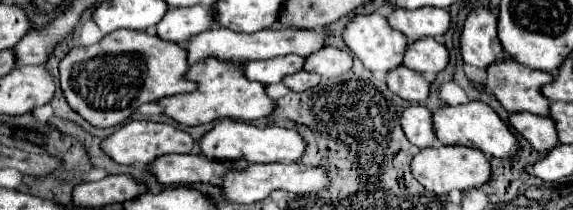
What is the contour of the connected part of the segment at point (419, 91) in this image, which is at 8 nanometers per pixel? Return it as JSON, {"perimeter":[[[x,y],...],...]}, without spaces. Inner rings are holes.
{"perimeter":[[[400,65],[388,73],[388,87],[406,101],[424,103],[430,97],[430,81],[426,81],[420,73],[412,71],[404,65]]]}

